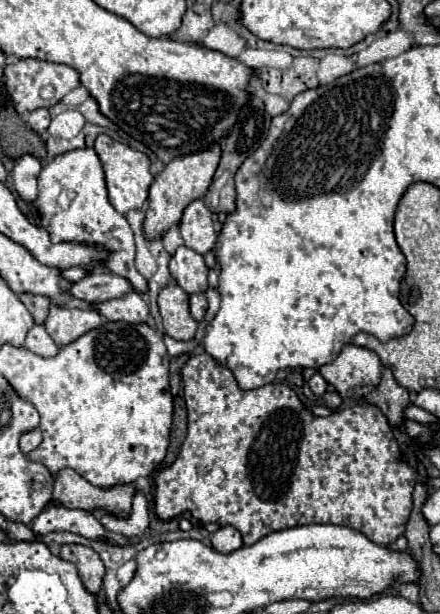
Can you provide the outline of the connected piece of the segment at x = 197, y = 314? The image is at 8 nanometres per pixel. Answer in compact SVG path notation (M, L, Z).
M195 293L191 295L191 315L197 323L201 323L205 319L205 311L207 311L207 299L203 293Z

